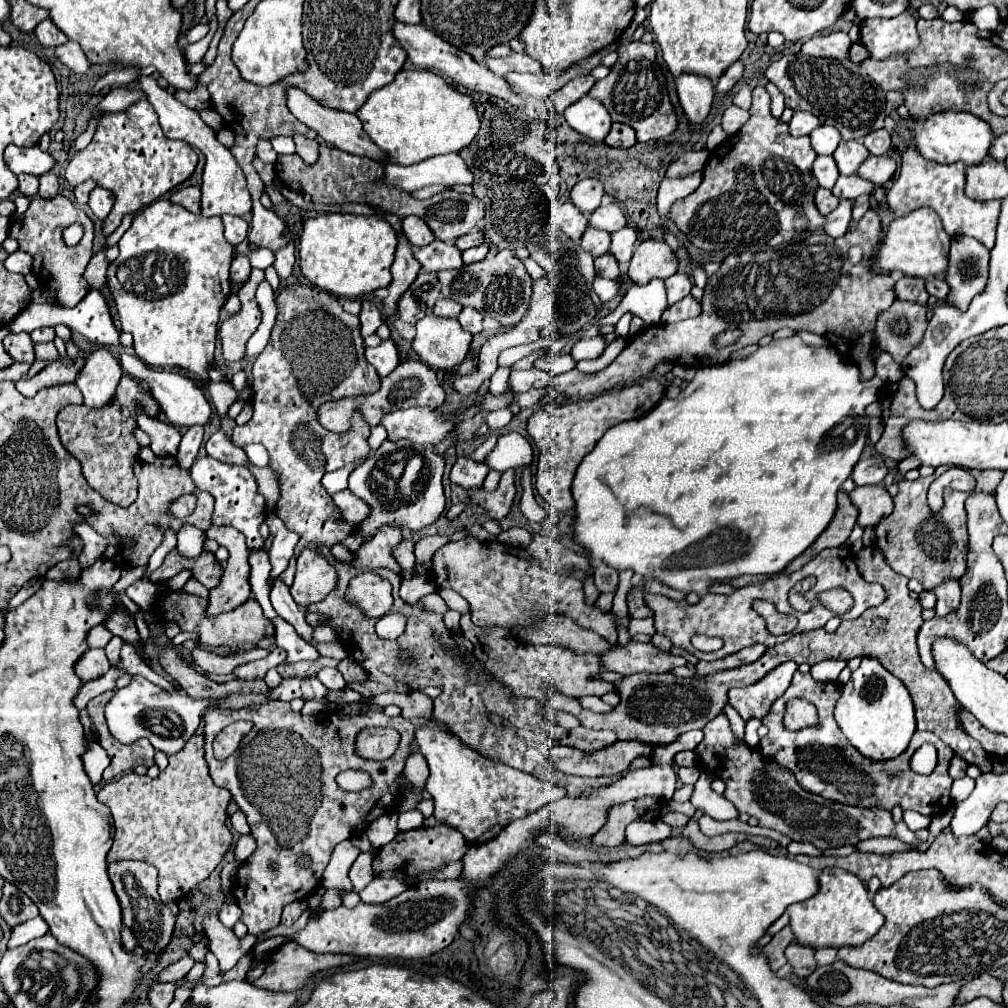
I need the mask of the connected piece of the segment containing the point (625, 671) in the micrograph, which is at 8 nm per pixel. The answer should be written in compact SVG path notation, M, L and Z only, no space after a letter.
M629 641L629 645L625 647L615 645L615 649L601 659L601 663L603 669L617 671L621 675L667 673L679 665L687 665L683 657L663 653L651 643L635 643L635 641Z

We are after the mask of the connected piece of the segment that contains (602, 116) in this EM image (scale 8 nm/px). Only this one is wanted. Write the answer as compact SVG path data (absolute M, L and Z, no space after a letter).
M585 95L577 103L569 105L567 111L563 113L571 129L577 133L593 139L593 141L603 141L609 131L611 131L611 117L609 111L605 111L603 103L597 99Z

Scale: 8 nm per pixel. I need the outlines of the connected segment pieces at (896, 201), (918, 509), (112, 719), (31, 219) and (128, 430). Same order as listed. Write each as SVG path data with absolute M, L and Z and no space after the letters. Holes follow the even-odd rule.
M909 145L901 153L901 173L899 179L893 183L893 187L887 193L887 203L893 213L911 213L919 207L931 207L937 211L937 215L943 221L945 231L955 235L967 235L981 241L985 247L995 245L995 231L999 223L999 211L1001 201L973 201L967 199L965 191L965 165L939 165L929 159L925 159L915 145Z
M937 467L933 475L919 477L917 481L899 481L899 493L893 497L895 509L885 517L877 527L877 547L885 553L887 563L901 573L903 577L917 579L923 589L933 591L937 585L947 581L959 581L967 569L967 519L965 517L943 517L957 515L941 511L933 515L927 507L927 489L929 485L945 471L947 467Z
M137 675L137 677L133 677L133 681L127 687L117 689L113 693L113 697L105 705L105 717L107 717L111 735L115 739L119 739L121 743L129 745L129 743L145 737L151 741L151 745L155 749L159 749L167 755L173 755L173 753L181 751L185 741L195 733L207 707L209 707L207 701L191 699L185 693L167 693L167 691L159 689L157 685L153 685L151 681Z
M57 195L55 199L33 197L29 209L23 215L13 217L9 237L19 241L19 249L33 257L31 273L35 275L39 287L55 291L57 305L75 307L89 291L89 283L83 277L83 273L85 273L89 259L93 257L93 247L91 247L93 245L93 231L95 231L95 225L87 217L87 213L83 209L75 207L67 197ZM73 223L79 223L85 231L83 239L75 247L71 247L63 241L63 231Z
M123 375L117 387L117 399L113 399L113 403L109 403L107 407L93 411L84 404L69 405L57 415L61 443L83 465L83 475L87 483L109 503L119 507L129 507L137 497L137 479L131 469L131 463L133 459L137 459L139 453L139 443L131 437L133 429L137 427L137 409L145 409L149 415L159 415L155 399L147 391L143 391L135 379Z

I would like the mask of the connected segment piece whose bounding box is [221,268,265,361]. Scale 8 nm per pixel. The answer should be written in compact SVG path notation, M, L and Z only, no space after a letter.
M252 268L251 279L245 283L236 295L241 299L241 315L227 319L221 327L221 345L223 357L227 361L241 361L245 353L247 339L255 333L261 322L261 311L255 301L255 287L265 280L265 273L261 269Z

